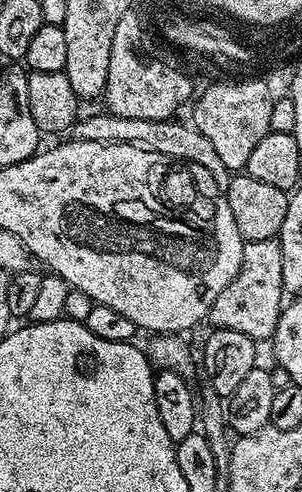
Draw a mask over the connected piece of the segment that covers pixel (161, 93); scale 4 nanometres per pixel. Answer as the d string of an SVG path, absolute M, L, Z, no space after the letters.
M130 17L122 19L119 26L115 26L115 38L111 42L111 62L107 65L107 86L103 93L104 107L112 116L119 118L143 118L144 120L171 120L178 115L177 111L188 105L194 99L195 91L187 77L176 77L161 73L157 69L148 66L145 62L140 61L136 55L138 27L134 25L136 18Z

